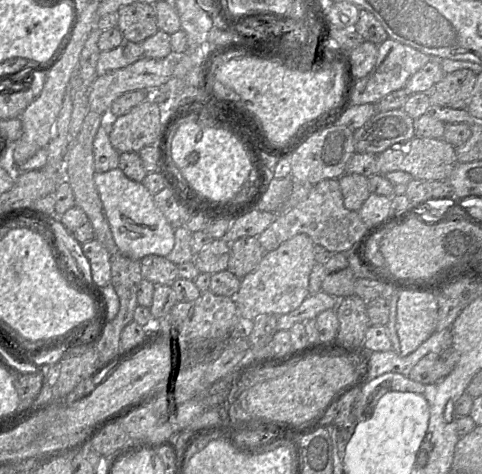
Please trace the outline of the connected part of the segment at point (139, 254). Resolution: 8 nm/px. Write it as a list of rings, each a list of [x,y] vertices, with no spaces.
[[[118,167],[96,173],[94,182],[103,204],[113,239],[119,252],[140,261],[148,255],[167,257],[175,244],[175,228],[154,201],[154,195],[141,183],[128,178]]]

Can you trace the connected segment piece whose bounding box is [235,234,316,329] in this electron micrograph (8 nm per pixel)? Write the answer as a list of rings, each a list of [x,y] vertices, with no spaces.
[[[297,234],[278,248],[266,251],[258,266],[241,278],[235,300],[242,320],[242,329],[247,328],[257,317],[264,314],[281,316],[297,309],[310,295],[310,273],[316,264],[315,243],[306,234]]]

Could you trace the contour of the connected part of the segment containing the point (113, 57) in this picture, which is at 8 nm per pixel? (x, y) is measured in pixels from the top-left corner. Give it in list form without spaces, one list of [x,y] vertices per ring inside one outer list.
[[[125,40],[116,48],[101,51],[98,57],[96,76],[124,68],[144,57],[141,43]]]

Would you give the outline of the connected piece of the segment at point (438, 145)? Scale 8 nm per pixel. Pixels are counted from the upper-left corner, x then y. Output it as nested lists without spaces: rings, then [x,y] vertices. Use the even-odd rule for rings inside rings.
[[[413,137],[412,139],[394,144],[385,151],[376,155],[378,174],[386,174],[393,171],[404,171],[409,173],[413,179],[446,180],[455,164],[457,157],[455,147],[441,139]]]

